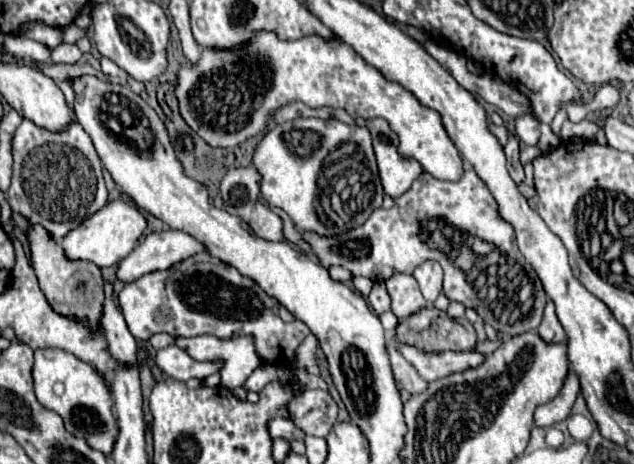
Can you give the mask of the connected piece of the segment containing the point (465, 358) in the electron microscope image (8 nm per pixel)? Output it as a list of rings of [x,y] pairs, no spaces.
[[[398,346],[402,356],[420,372],[420,376],[426,382],[434,382],[438,378],[444,378],[448,374],[456,374],[456,372],[464,372],[468,368],[476,368],[484,362],[484,358],[488,358],[486,354],[478,352],[476,348],[472,350],[464,350],[464,352],[442,352],[442,354],[432,354],[432,352],[424,352],[418,350],[414,346]]]

